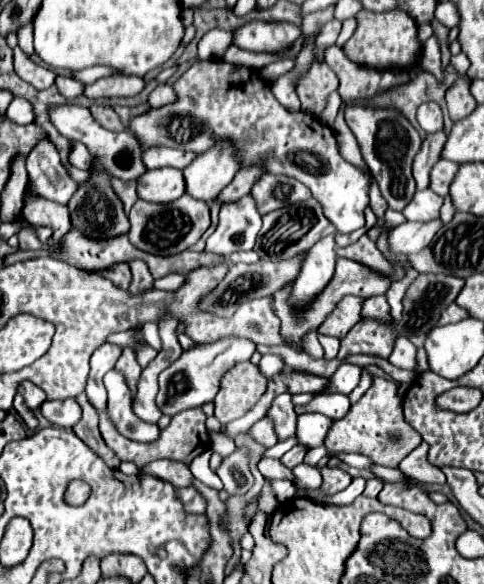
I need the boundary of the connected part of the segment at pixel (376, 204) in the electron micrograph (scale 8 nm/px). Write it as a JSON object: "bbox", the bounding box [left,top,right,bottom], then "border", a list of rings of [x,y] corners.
{"bbox":[369,181,387,219],"border":[[[375,181],[371,183],[369,197],[371,197],[371,209],[373,209],[373,213],[377,215],[377,219],[379,219],[379,217],[383,217],[383,215],[385,215],[385,211],[387,211],[387,205],[385,205],[385,199],[381,197],[381,193],[379,193],[379,189],[377,189],[377,183],[375,183]]]}

